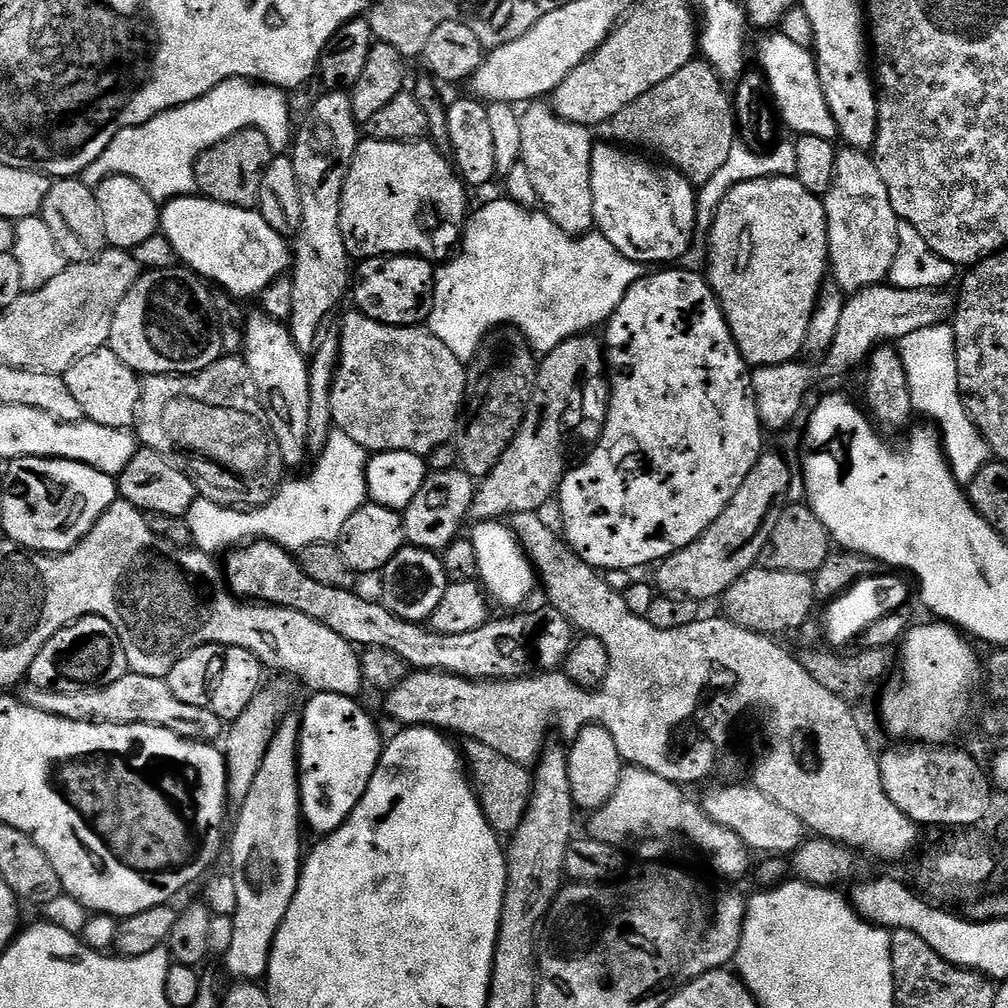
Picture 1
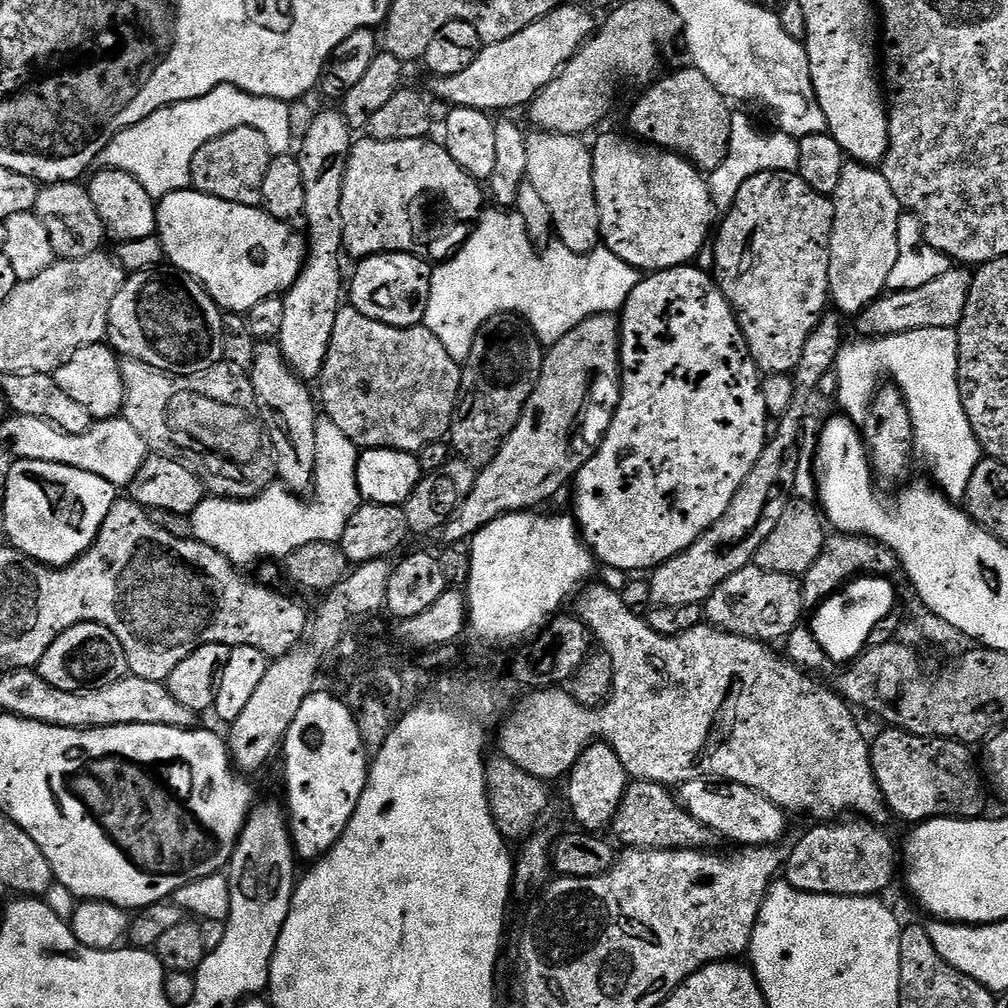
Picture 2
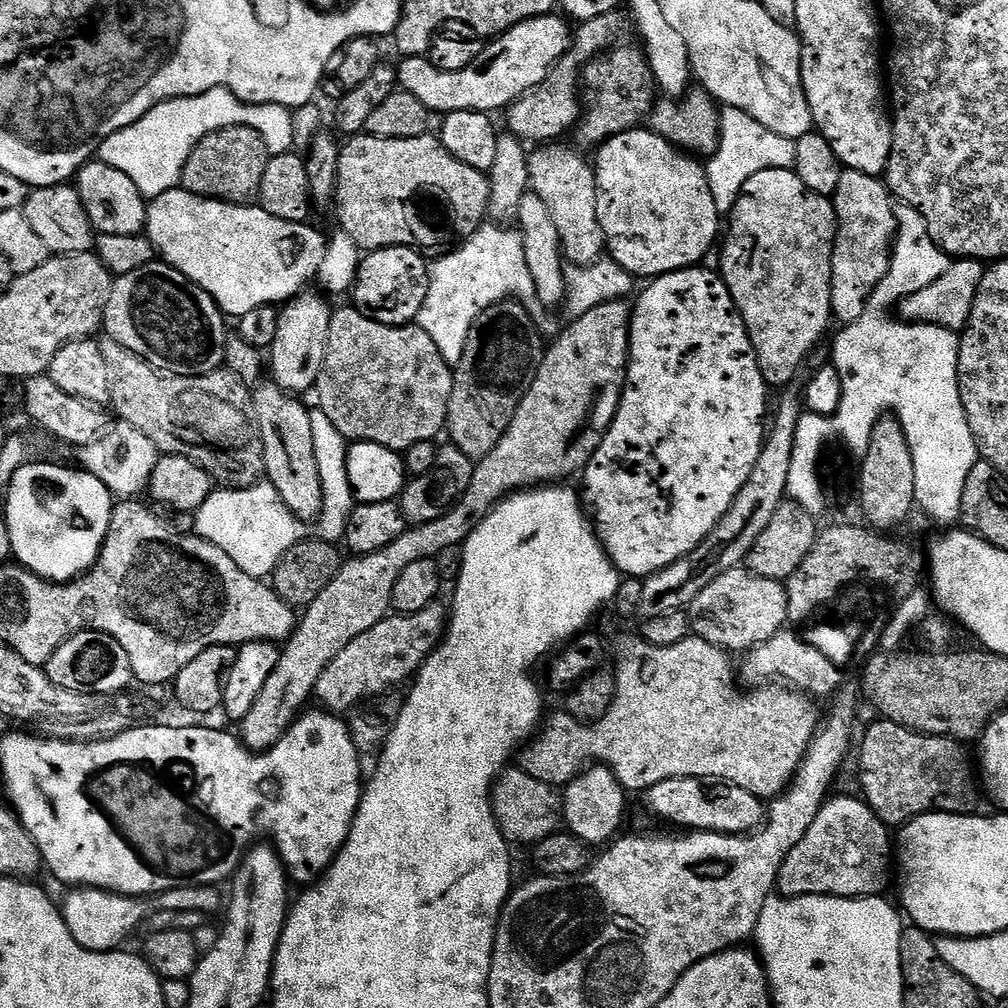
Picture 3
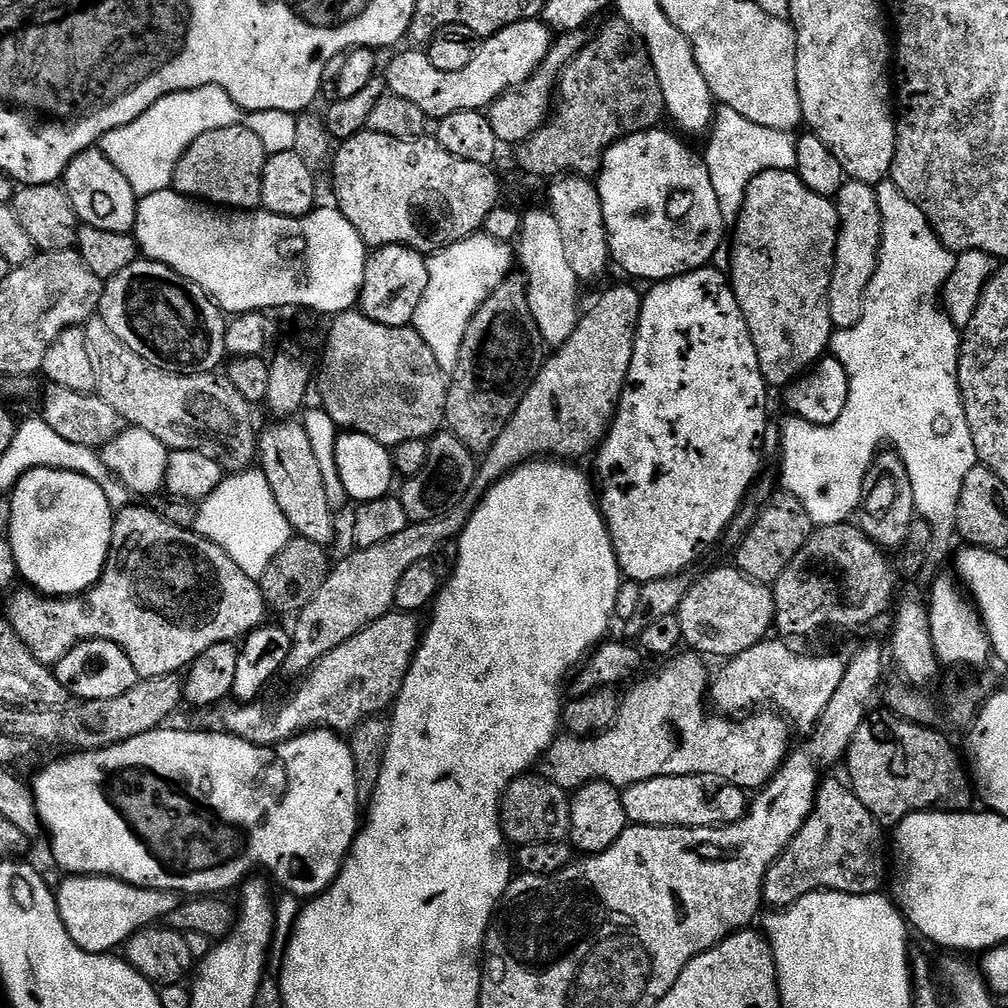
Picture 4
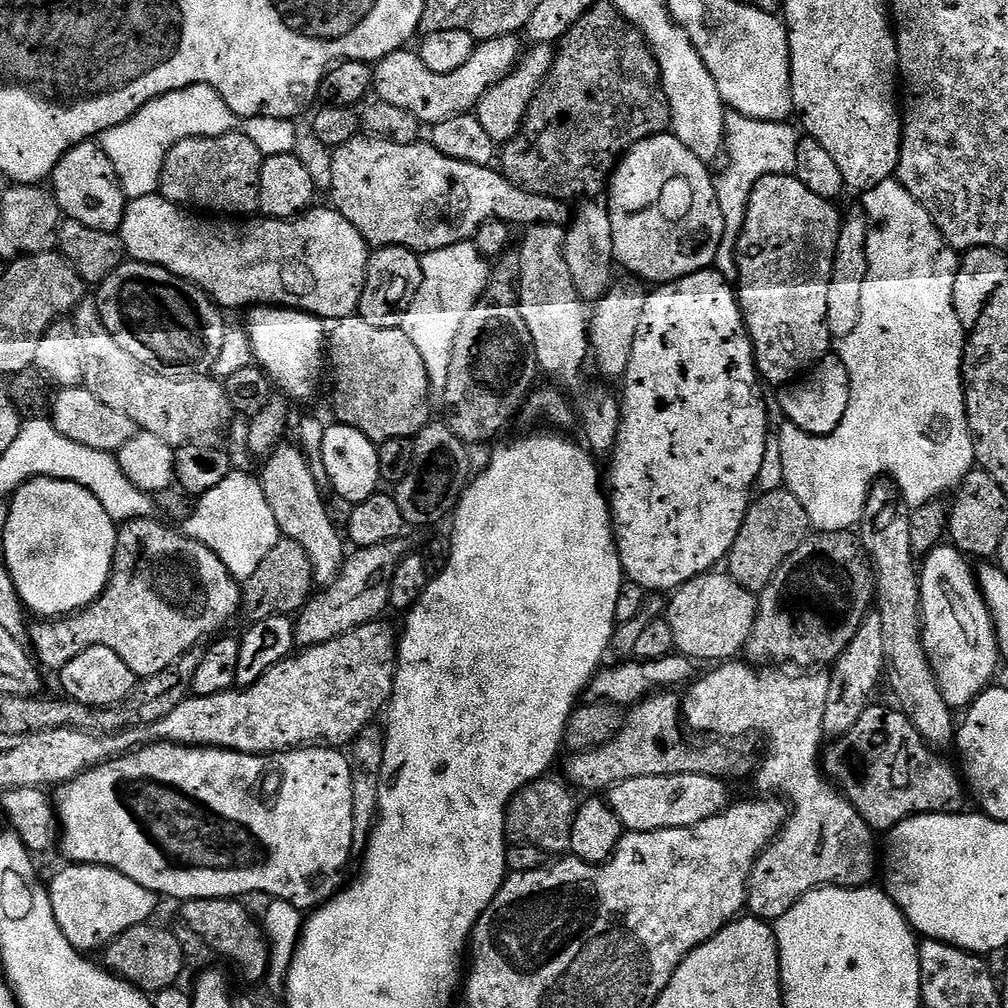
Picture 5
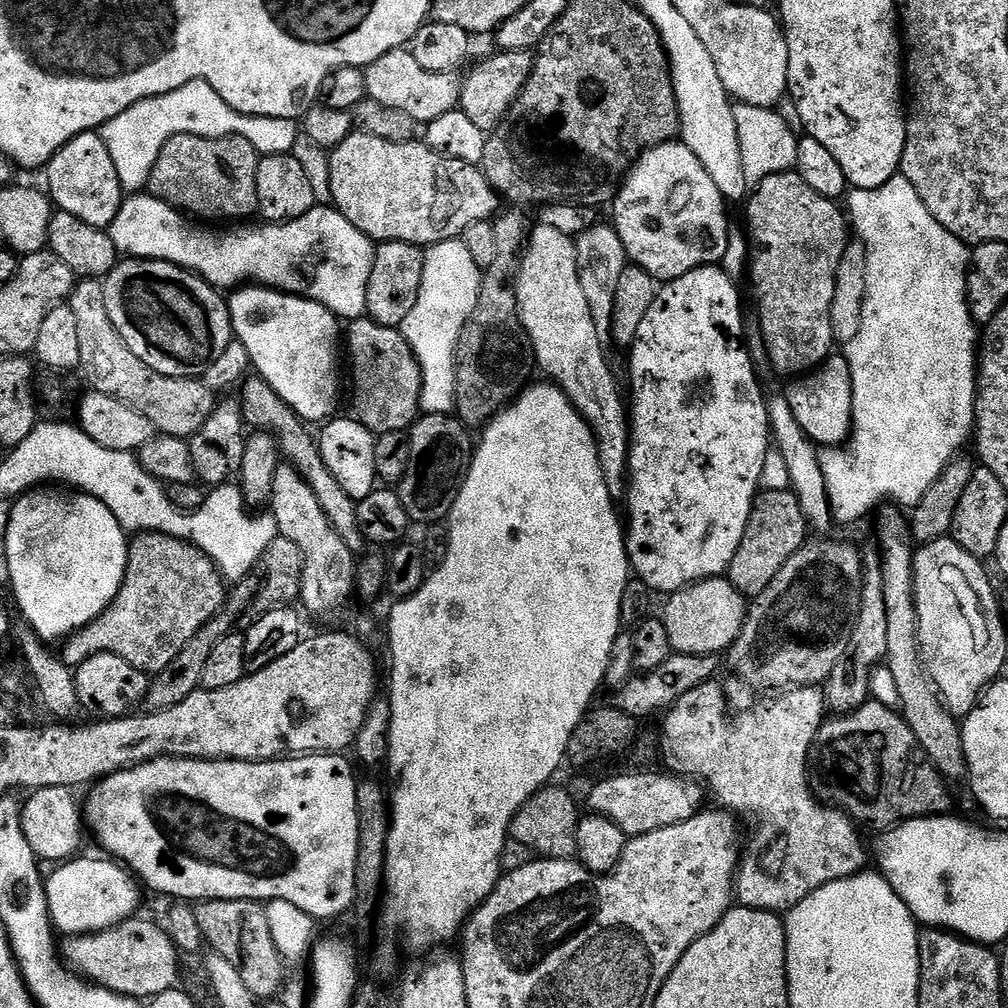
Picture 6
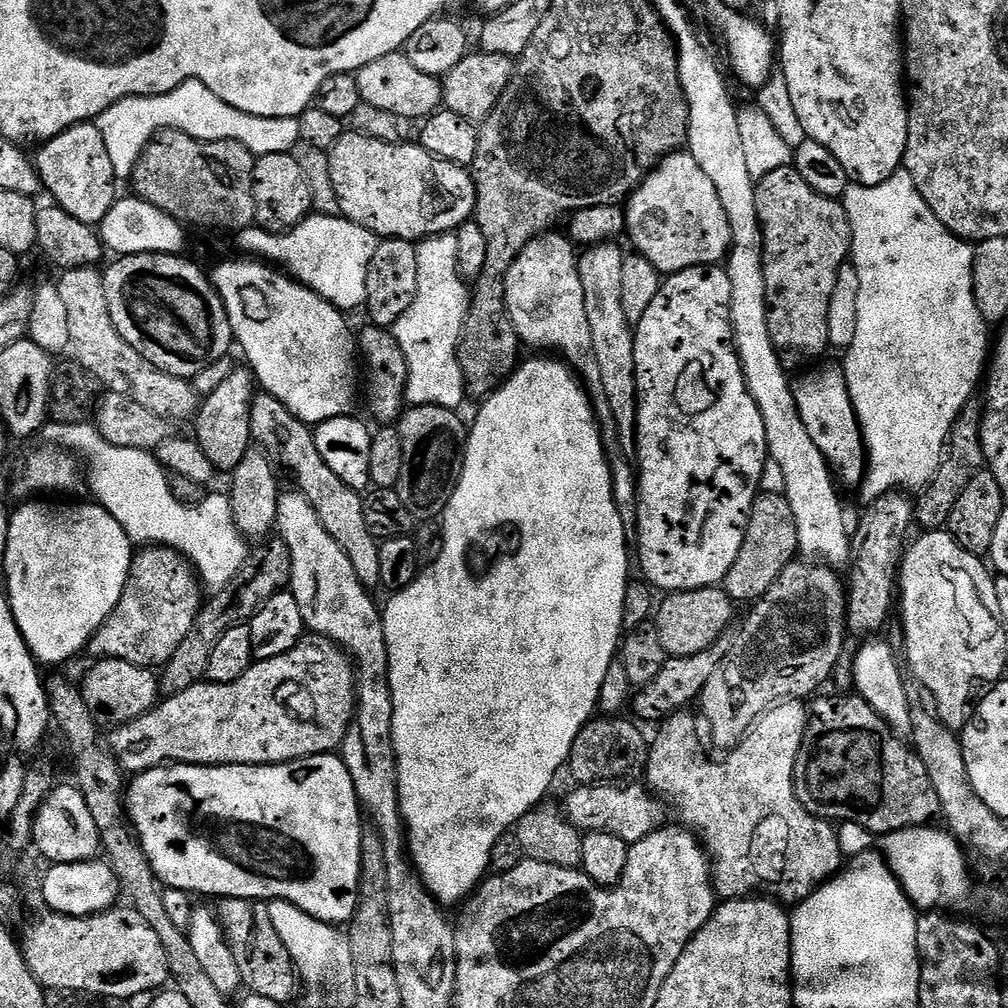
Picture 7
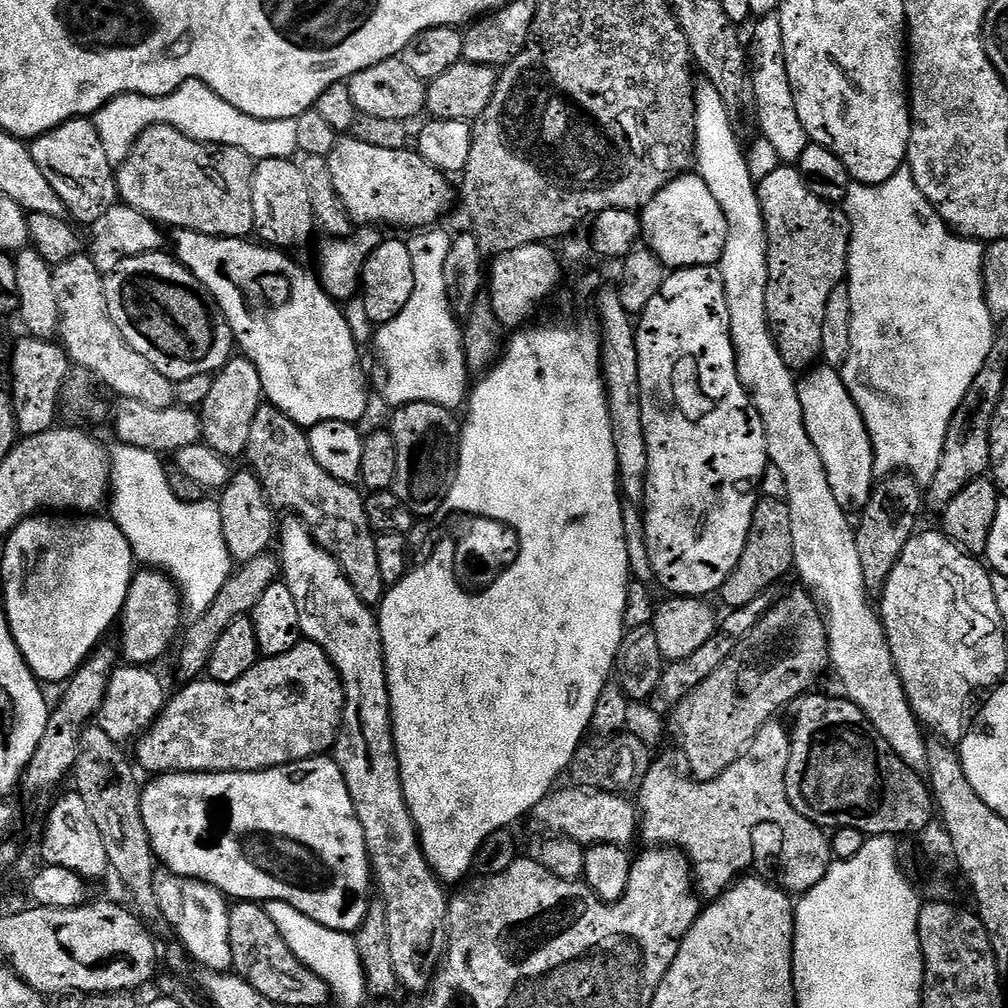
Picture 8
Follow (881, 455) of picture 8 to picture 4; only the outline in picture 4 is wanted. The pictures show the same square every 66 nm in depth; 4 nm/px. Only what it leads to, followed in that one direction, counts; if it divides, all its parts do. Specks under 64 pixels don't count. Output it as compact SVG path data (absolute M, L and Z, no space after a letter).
M885 182L875 185L875 189L878 210L884 219L882 234L880 235L880 261L876 267L874 278L868 287L868 293L864 299L864 313L858 322L858 326L833 331L830 345L831 355L840 360L842 366L848 371L846 406L838 418L838 422L833 424L804 424L801 426L792 418L788 418L788 421L782 424L780 428L780 452L782 457L784 456L784 484L782 484L782 488L783 491L794 494L794 498L798 498L798 502L802 502L802 506L806 506L806 514L810 514L816 528L825 528L826 526L851 521L857 515L860 506L860 489L868 473L868 468L876 461L881 449L885 446L891 446L903 458L906 470L910 474L910 486L914 490L914 502L916 503L915 515L928 525L931 535L934 537L934 548L944 552L948 548L948 543L954 540L956 536L956 515L958 514L958 498L962 494L962 482L966 482L966 474L970 474L970 470L978 467L974 438L970 434L970 426L966 418L964 403L960 397L960 383L958 382L962 332L961 329L954 326L947 312L938 303L937 298L941 295L944 283L948 281L950 274L956 269L956 256L950 249L945 248L936 231L930 226L926 214L922 214L922 210L918 210L918 206L914 206L914 202L910 202L910 198L906 198L906 194L902 194L902 190L898 190L898 186Z

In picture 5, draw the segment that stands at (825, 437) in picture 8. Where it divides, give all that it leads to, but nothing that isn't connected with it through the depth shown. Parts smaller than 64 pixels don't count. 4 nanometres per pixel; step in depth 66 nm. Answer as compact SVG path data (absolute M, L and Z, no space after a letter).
M839 354L823 356L816 367L790 384L779 385L776 400L784 411L784 420L798 426L811 436L829 436L846 418L846 406L850 406L850 374Z

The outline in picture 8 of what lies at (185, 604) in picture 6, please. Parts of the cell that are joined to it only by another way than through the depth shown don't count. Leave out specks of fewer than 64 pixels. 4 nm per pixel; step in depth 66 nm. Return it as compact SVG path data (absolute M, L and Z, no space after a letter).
M149 567L140 571L132 577L124 608L118 617L118 629L120 628L118 652L123 659L124 656L128 659L125 661L129 665L152 666L155 665L155 660L160 660L167 654L172 639L174 644L181 631L182 601L176 582L165 572Z

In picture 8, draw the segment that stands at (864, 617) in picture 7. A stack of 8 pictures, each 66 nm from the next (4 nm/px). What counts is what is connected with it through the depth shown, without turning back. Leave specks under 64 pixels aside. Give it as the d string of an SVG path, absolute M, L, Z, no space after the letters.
M889 474L873 487L870 502L866 502L855 525L858 562L861 563L861 576L869 593L879 593L890 578L890 570L894 570L906 542L910 542L917 531L916 519L920 516L920 510L922 488L912 476Z

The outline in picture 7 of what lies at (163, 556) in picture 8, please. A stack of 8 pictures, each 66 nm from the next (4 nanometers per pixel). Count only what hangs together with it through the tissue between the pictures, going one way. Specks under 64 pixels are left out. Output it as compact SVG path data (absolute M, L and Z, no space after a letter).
M52 422L43 429L42 436L49 440L49 445L65 449L86 461L86 484L96 495L93 496L95 503L102 505L114 522L126 530L133 545L174 549L194 565L201 585L207 591L209 588L212 594L223 590L239 574L240 567L250 555L250 548L234 526L227 495L205 495L204 500L193 508L178 503L168 485L169 477L153 453L110 446L92 422Z

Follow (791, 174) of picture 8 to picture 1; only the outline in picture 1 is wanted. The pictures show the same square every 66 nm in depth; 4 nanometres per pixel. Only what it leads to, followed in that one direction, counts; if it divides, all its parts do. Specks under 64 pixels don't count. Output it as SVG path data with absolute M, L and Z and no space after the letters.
M774 175L744 181L730 189L729 193L722 199L721 205L718 206L717 216L714 218L712 232L709 235L706 279L708 285L712 287L712 293L716 296L716 301L718 301L720 308L724 312L724 317L730 326L732 337L742 354L742 358L753 369L774 366L775 364L791 364L803 353L804 343L806 342L806 329L810 327L810 314L814 314L814 306L820 293L820 287L824 284L829 272L828 219L826 218L823 199L810 194L810 190L806 190L806 186L802 186L802 182L798 182L795 176Z

